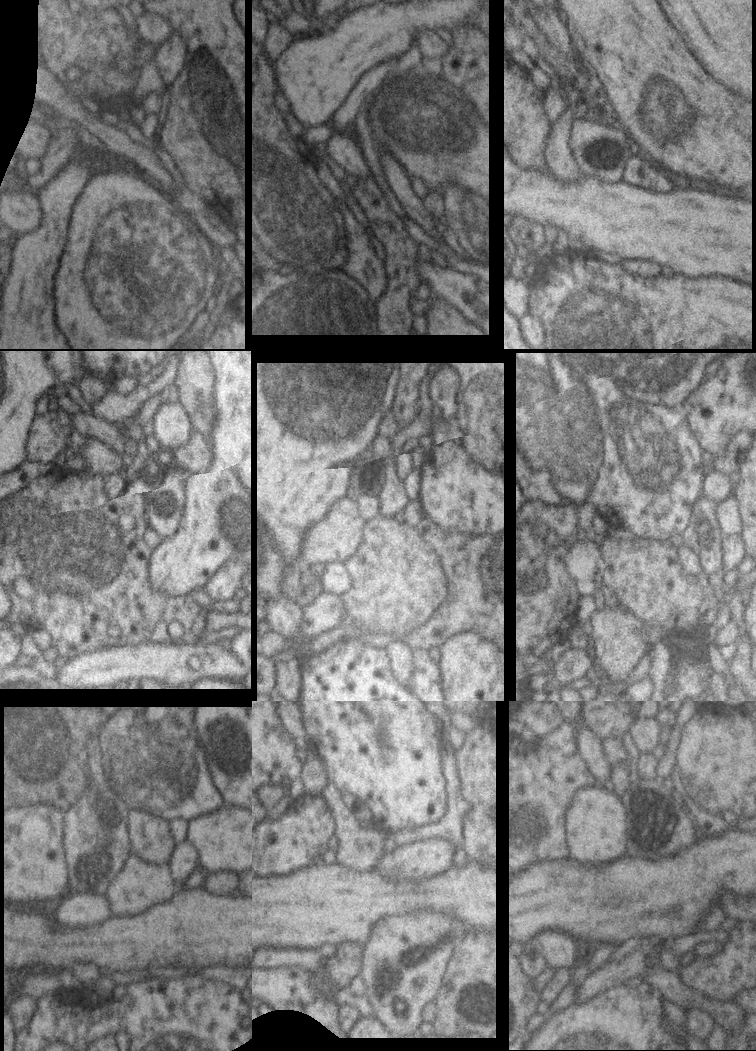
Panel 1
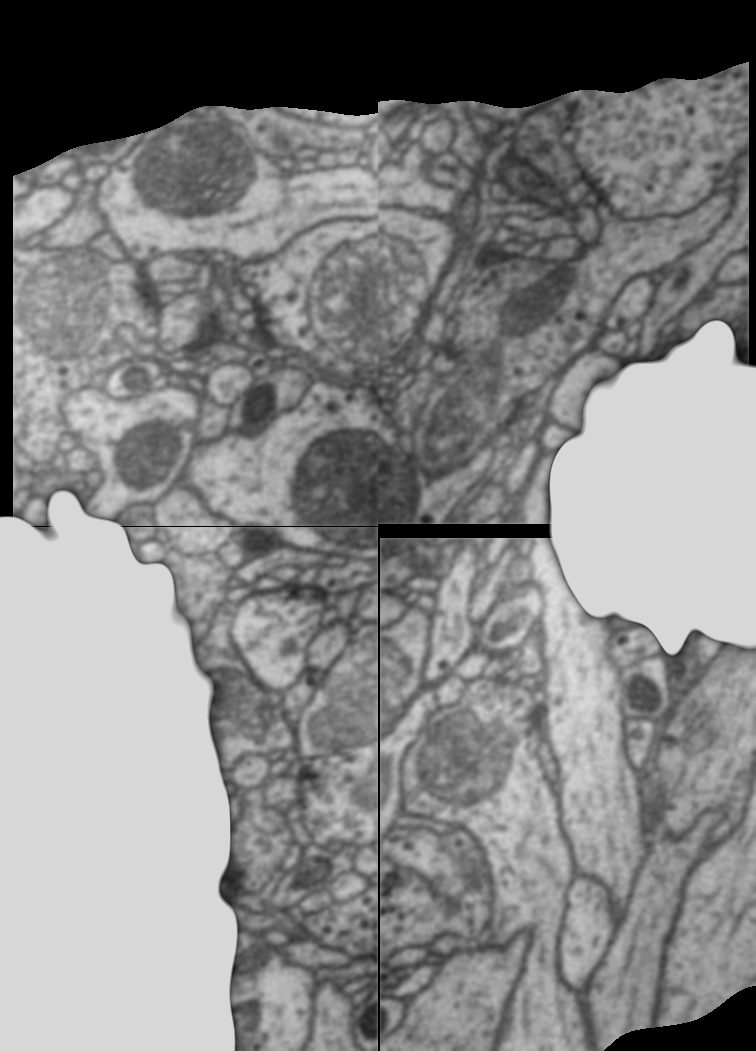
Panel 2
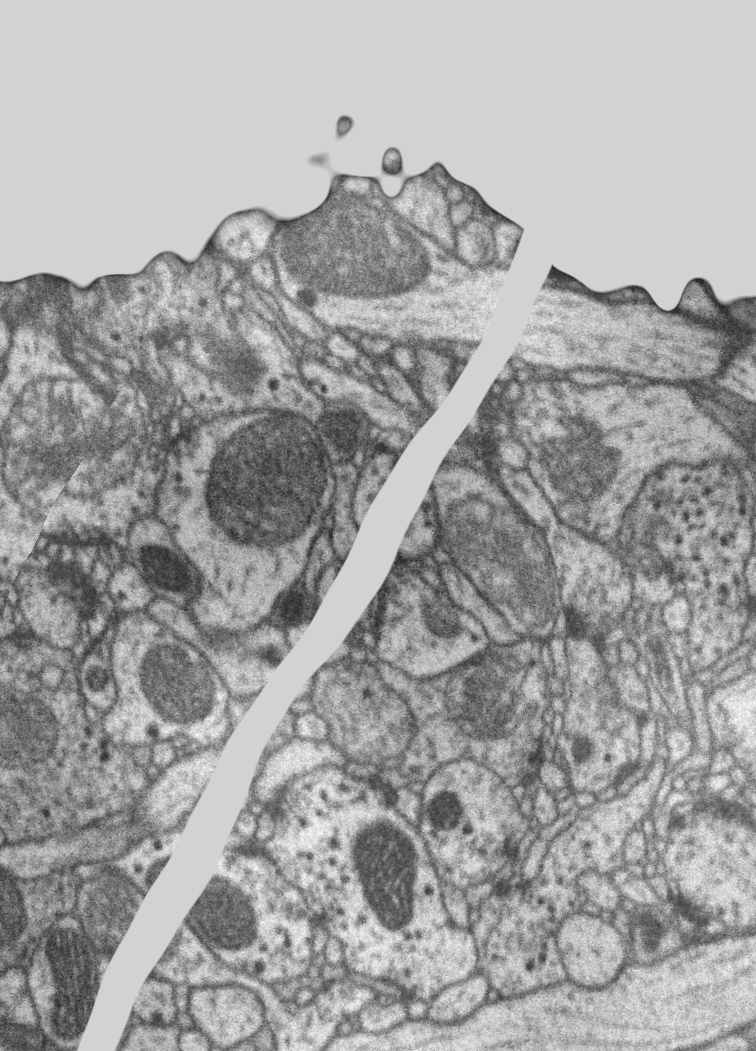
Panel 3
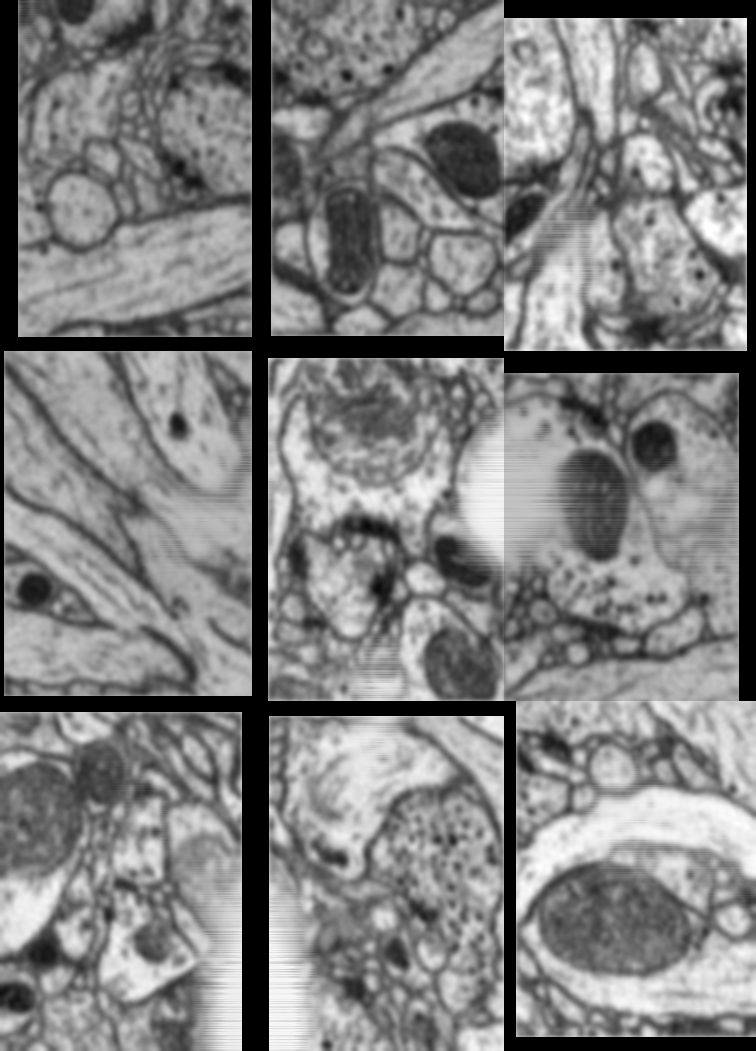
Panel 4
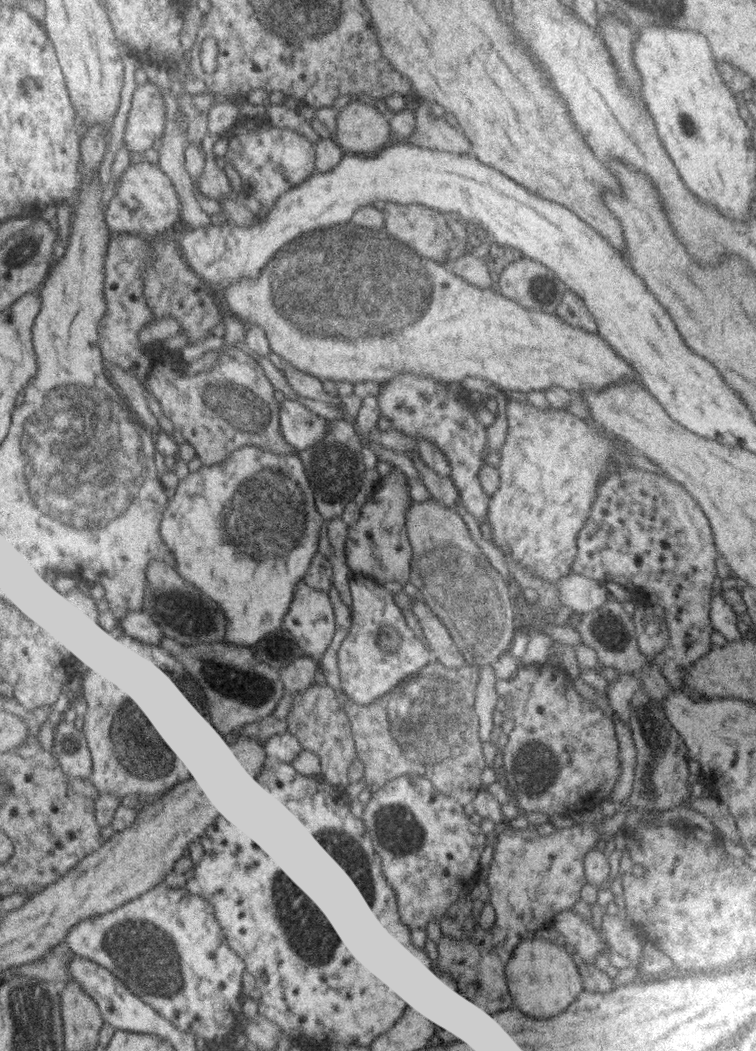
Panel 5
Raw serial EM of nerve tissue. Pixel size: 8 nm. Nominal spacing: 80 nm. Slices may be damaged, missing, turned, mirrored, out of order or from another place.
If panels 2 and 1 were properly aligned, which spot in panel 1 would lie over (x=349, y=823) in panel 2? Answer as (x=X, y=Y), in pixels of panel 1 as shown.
(x=672, y=486)

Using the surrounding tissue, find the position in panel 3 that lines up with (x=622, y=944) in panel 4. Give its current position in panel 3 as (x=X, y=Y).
(x=362, y=269)

